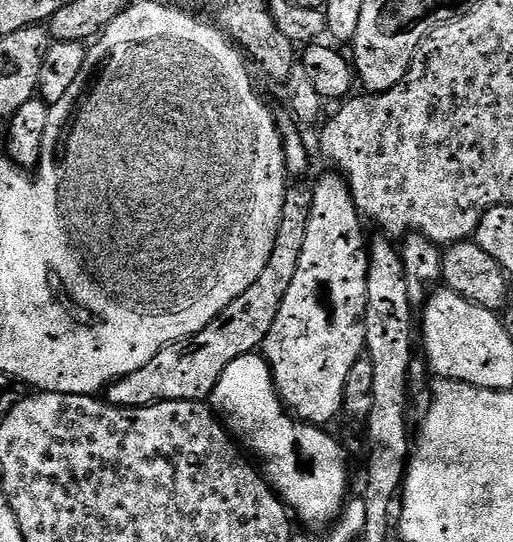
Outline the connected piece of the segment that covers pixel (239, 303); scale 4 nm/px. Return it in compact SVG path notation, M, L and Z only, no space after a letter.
M309 183L298 184L287 187L286 197L284 198L284 206L282 207L282 217L280 218L280 230L276 234L276 247L272 250L272 254L268 258L268 266L264 266L264 274L260 274L260 278L256 278L256 282L252 286L248 286L248 290L244 290L244 294L237 296L222 313L219 314L212 322L208 322L208 326L204 326L204 330L200 330L195 336L187 336L184 340L178 340L174 344L170 344L164 350L160 350L160 354L156 354L156 358L152 358L152 362L148 362L148 366L140 366L140 370L136 370L132 374L128 374L124 378L114 381L113 384L107 384L104 389L104 397L106 396L107 405L117 406L120 408L144 408L148 404L158 404L162 400L200 400L205 401L214 393L216 382L220 382L220 374L224 374L224 370L228 370L228 366L232 366L232 362L236 362L236 358L246 356L249 352L258 352L262 343L266 340L268 330L272 330L272 322L276 322L276 314L280 310L280 302L284 298L284 294L288 294L288 286L292 286L292 274L296 270L296 262L300 258L300 250L304 242L304 226L308 218L308 210L312 206L312 188Z

